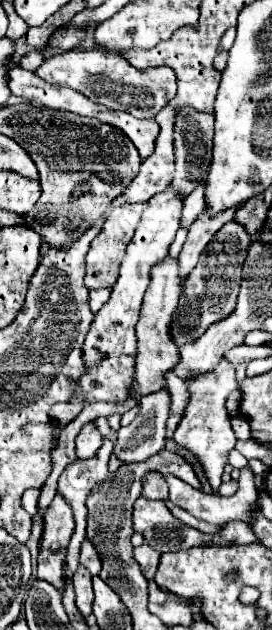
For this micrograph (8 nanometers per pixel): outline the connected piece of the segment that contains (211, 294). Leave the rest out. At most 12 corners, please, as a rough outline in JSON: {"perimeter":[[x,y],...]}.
{"perimeter":[[224,224],[186,278],[174,340],[236,308],[250,236]]}

